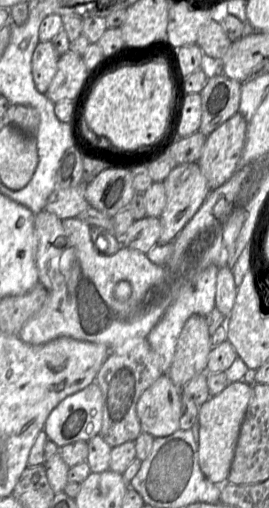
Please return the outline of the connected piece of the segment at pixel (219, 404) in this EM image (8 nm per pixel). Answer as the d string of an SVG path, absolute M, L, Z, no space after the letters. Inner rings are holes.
M237 356L232 365L224 371L229 385L218 395L210 397L198 410L198 459L202 473L216 485L223 485L228 478L234 458L240 428L252 396L252 385L244 381L248 367Z

